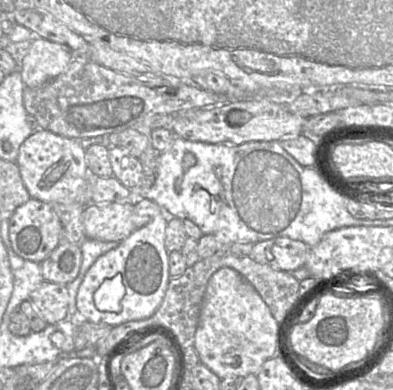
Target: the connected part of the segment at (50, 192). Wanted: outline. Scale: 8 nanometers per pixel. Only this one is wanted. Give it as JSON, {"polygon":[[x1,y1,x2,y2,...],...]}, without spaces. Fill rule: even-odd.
{"polygon":[[36,129,21,144,16,163,31,198,48,204,80,202,88,166,86,149,76,140,45,129]]}

